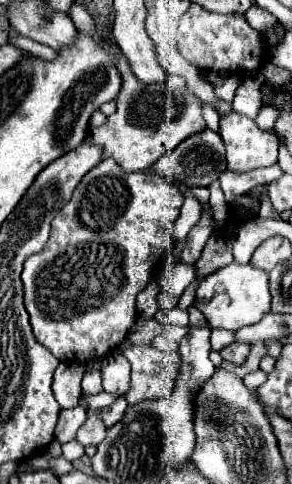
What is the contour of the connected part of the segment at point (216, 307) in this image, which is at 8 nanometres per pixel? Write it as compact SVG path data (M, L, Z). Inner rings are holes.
M228 264L218 272L206 276L196 290L194 306L206 316L212 328L238 330L262 320L270 312L270 290L268 290L268 272L258 270L250 264Z

